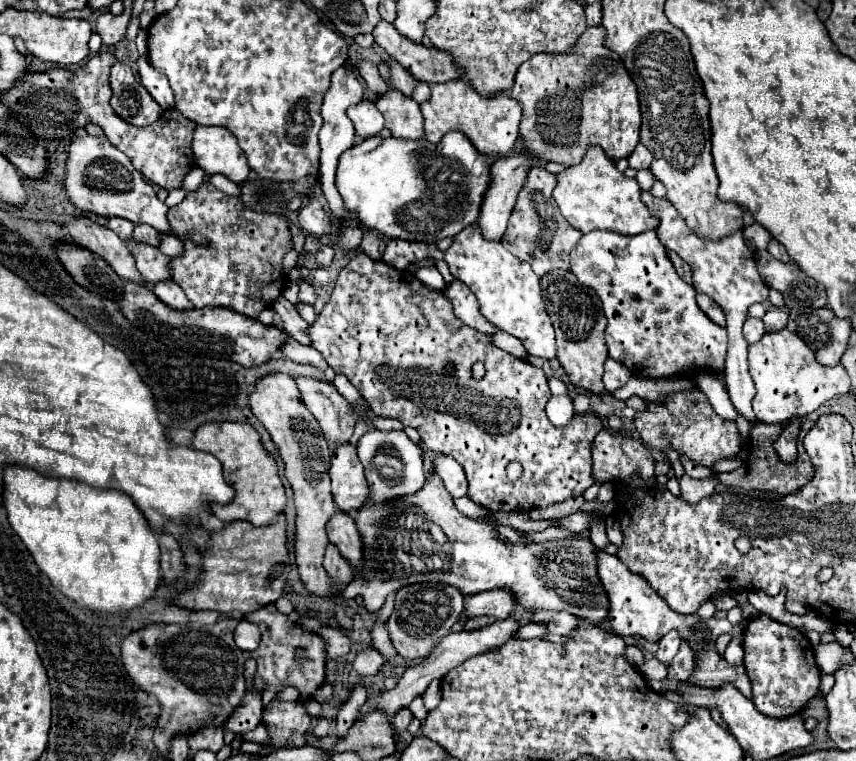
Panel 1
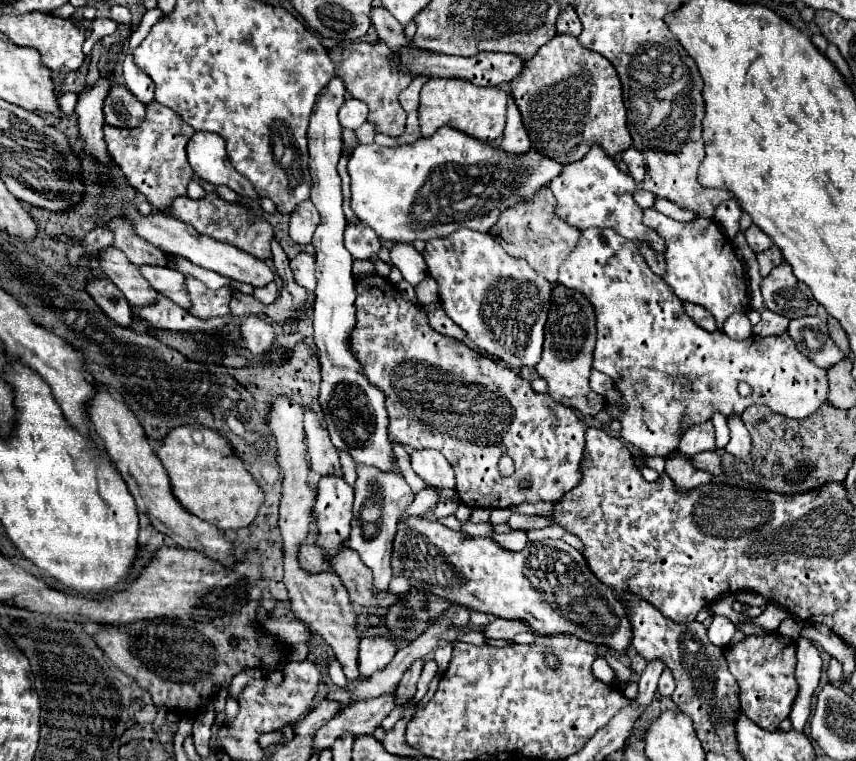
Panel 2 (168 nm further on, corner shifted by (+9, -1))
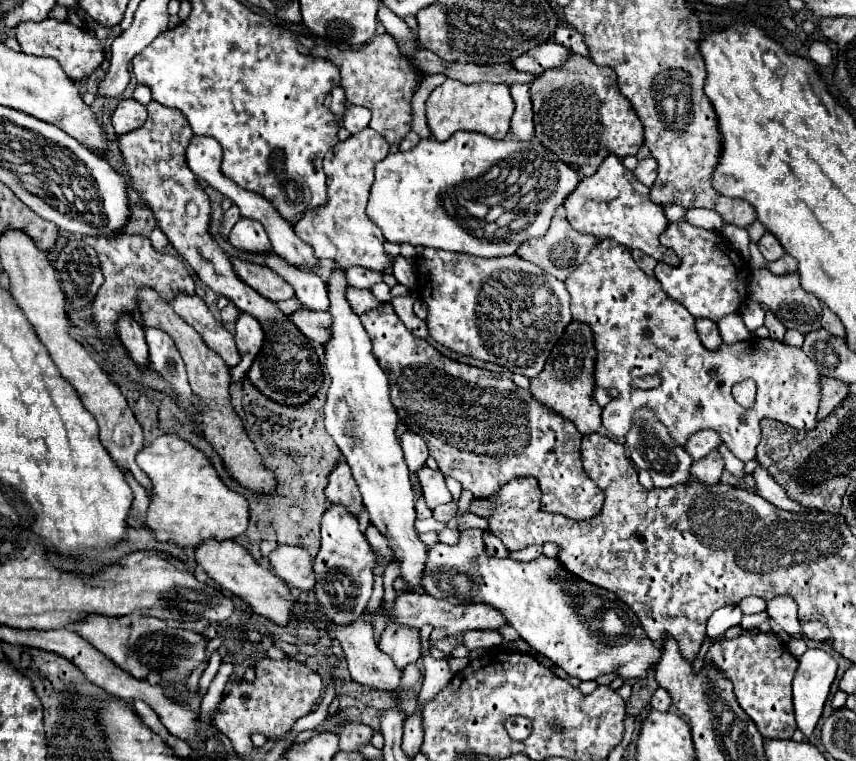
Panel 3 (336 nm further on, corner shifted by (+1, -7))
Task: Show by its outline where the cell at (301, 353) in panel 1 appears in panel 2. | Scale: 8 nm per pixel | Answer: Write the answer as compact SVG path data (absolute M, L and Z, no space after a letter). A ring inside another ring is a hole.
M249 316L249 318L241 320L239 330L241 330L241 340L243 340L245 348L247 348L251 354L263 356L263 354L267 354L269 350L273 350L273 346L275 346L275 332L273 332L273 328L271 328L267 322L263 322L261 318Z

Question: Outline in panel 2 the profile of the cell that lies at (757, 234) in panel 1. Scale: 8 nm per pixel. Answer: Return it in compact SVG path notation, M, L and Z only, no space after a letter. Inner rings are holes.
M755 224L749 226L749 230L745 232L745 238L747 238L747 244L751 246L753 252L763 252L769 246L773 246L773 240L759 226L755 226Z

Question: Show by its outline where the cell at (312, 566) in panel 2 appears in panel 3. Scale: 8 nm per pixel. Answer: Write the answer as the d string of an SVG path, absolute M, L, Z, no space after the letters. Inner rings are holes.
M279 546L275 552L271 552L269 560L275 574L289 586L299 590L311 590L315 586L313 558L305 548Z

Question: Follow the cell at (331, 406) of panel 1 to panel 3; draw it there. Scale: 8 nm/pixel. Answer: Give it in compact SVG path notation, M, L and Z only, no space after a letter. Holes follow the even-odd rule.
M339 460L335 464L335 468L333 468L333 472L329 474L327 480L329 480L329 484L325 488L327 500L333 502L333 504L343 504L345 508L349 508L349 512L359 514L361 494L357 492L357 482L353 480L345 460Z

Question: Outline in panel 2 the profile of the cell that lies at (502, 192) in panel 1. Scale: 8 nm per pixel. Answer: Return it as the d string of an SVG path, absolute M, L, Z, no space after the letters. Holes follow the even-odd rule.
M509 94L509 102L507 102L507 124L505 124L505 132L503 132L503 140L501 140L501 148L505 148L505 152L511 154L523 154L527 152L531 146L529 136L523 128L521 122L521 112L513 100L513 96Z

